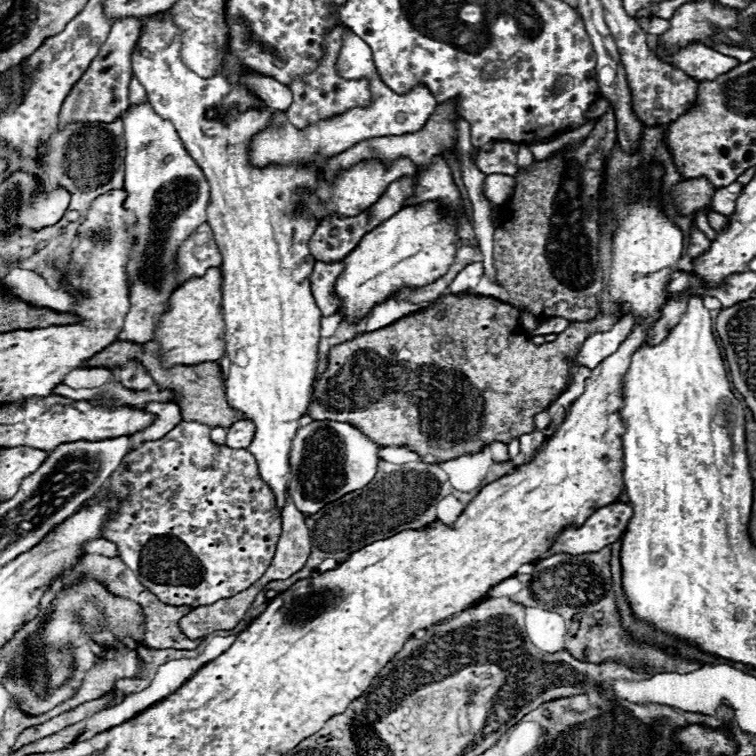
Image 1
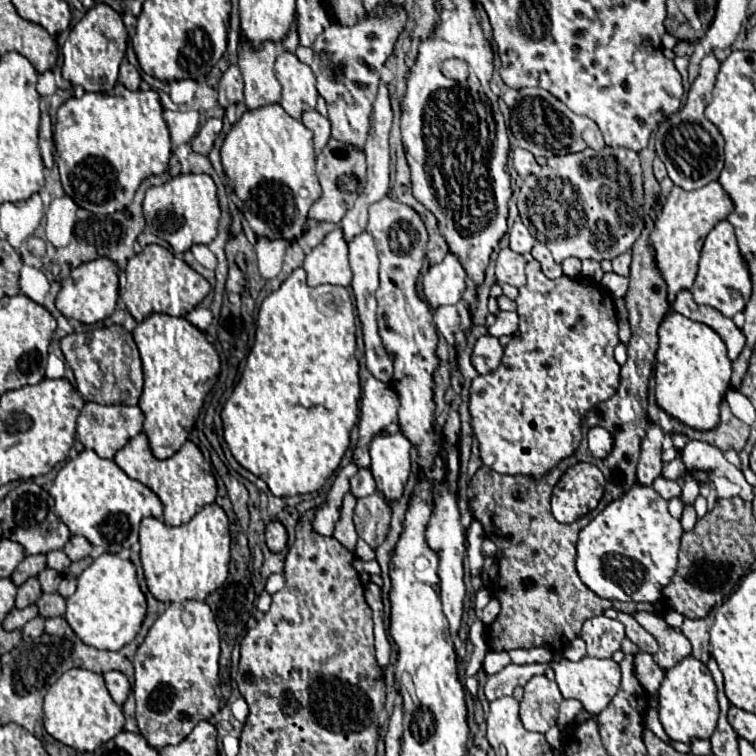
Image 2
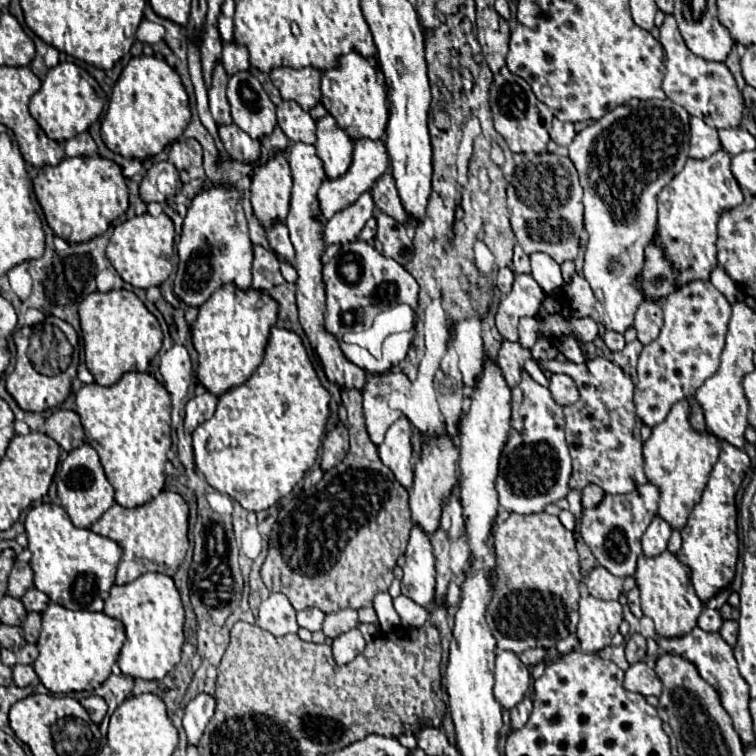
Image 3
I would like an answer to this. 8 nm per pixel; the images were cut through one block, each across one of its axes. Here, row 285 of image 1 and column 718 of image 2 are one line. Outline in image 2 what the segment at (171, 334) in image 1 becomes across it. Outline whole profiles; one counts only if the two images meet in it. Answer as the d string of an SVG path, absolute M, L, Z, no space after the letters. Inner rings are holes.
M710 182L704 188L686 192L680 186L674 186L670 196L662 202L662 210L654 222L650 234L650 248L654 252L656 268L660 270L668 286L668 302L674 304L674 298L680 290L690 290L698 272L698 258L708 232L732 212L732 202L718 182Z

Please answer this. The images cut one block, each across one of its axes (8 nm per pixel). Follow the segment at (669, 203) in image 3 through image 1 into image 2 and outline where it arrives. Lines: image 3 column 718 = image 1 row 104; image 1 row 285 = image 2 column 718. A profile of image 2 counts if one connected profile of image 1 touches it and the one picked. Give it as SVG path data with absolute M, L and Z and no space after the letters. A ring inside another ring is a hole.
M728 220L718 222L704 240L704 248L702 248L702 254L700 254L698 276L696 276L696 282L692 286L692 294L694 294L696 304L712 306L728 318L742 312L750 294L752 294L750 272L748 272L746 260L740 256L736 236L734 236L734 226Z

